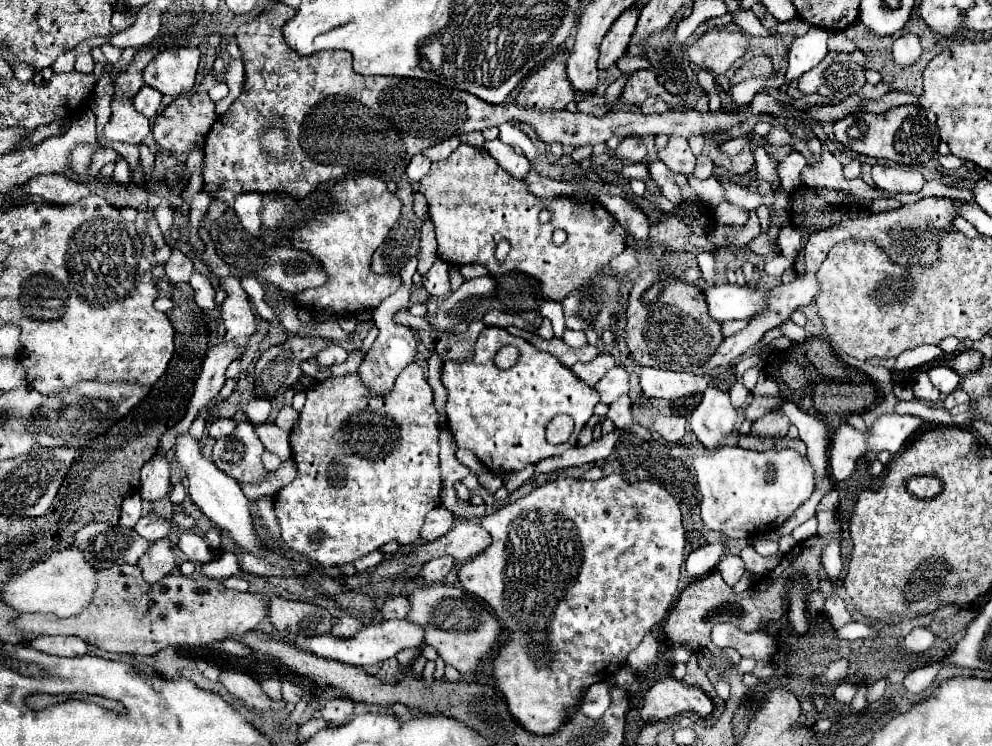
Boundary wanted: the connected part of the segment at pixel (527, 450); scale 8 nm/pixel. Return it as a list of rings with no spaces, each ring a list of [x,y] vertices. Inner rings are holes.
[[[486,326],[480,332],[474,350],[476,354],[472,360],[462,364],[448,360],[442,368],[442,384],[448,392],[448,400],[444,404],[448,430],[454,434],[460,448],[472,450],[492,472],[518,472],[528,464],[536,464],[550,456],[560,456],[578,444],[582,426],[590,420],[594,406],[600,402],[594,388],[578,380],[572,370],[562,366],[552,354],[542,352],[524,338],[512,336],[496,326]],[[506,344],[520,350],[520,360],[516,366],[500,370],[494,366],[494,354]],[[558,414],[572,416],[576,426],[566,444],[552,446],[546,442],[544,430]]]

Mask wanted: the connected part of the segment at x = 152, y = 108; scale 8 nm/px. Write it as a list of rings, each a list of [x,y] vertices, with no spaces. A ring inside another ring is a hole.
[[[142,86],[140,92],[134,96],[134,106],[138,112],[142,112],[148,118],[154,118],[162,102],[162,94],[154,90],[152,86]]]

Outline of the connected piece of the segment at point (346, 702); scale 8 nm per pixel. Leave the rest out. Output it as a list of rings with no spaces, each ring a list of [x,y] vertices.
[[[328,698],[320,708],[322,718],[334,726],[348,722],[352,712],[354,712],[354,702],[350,698]]]

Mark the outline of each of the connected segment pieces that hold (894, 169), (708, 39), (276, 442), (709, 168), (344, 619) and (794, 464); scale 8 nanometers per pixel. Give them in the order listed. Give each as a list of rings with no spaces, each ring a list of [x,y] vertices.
[[[876,164],[872,168],[872,180],[876,188],[898,194],[898,192],[920,192],[924,186],[924,176],[910,168]]]
[[[712,30],[702,34],[694,44],[686,48],[688,60],[698,68],[712,70],[714,74],[724,74],[748,48],[746,36],[742,32]]]
[[[264,422],[256,426],[256,434],[260,436],[262,444],[266,446],[268,452],[276,454],[282,462],[292,458],[292,450],[290,450],[290,434],[284,432],[282,428],[278,428],[274,422]]]
[[[698,156],[696,158],[696,168],[694,168],[694,176],[700,180],[706,180],[710,176],[716,176],[716,166],[708,156]]]
[[[344,612],[344,614],[338,618],[338,622],[332,626],[332,632],[334,632],[336,636],[352,636],[352,634],[356,634],[362,626],[364,626],[362,618]]]
[[[720,446],[710,450],[710,470],[706,470],[706,482],[698,482],[700,492],[700,518],[706,528],[724,534],[732,540],[752,538],[758,534],[766,534],[782,526],[794,510],[798,510],[814,492],[814,470],[806,456],[800,456],[794,448],[782,450],[744,450],[738,446]]]

